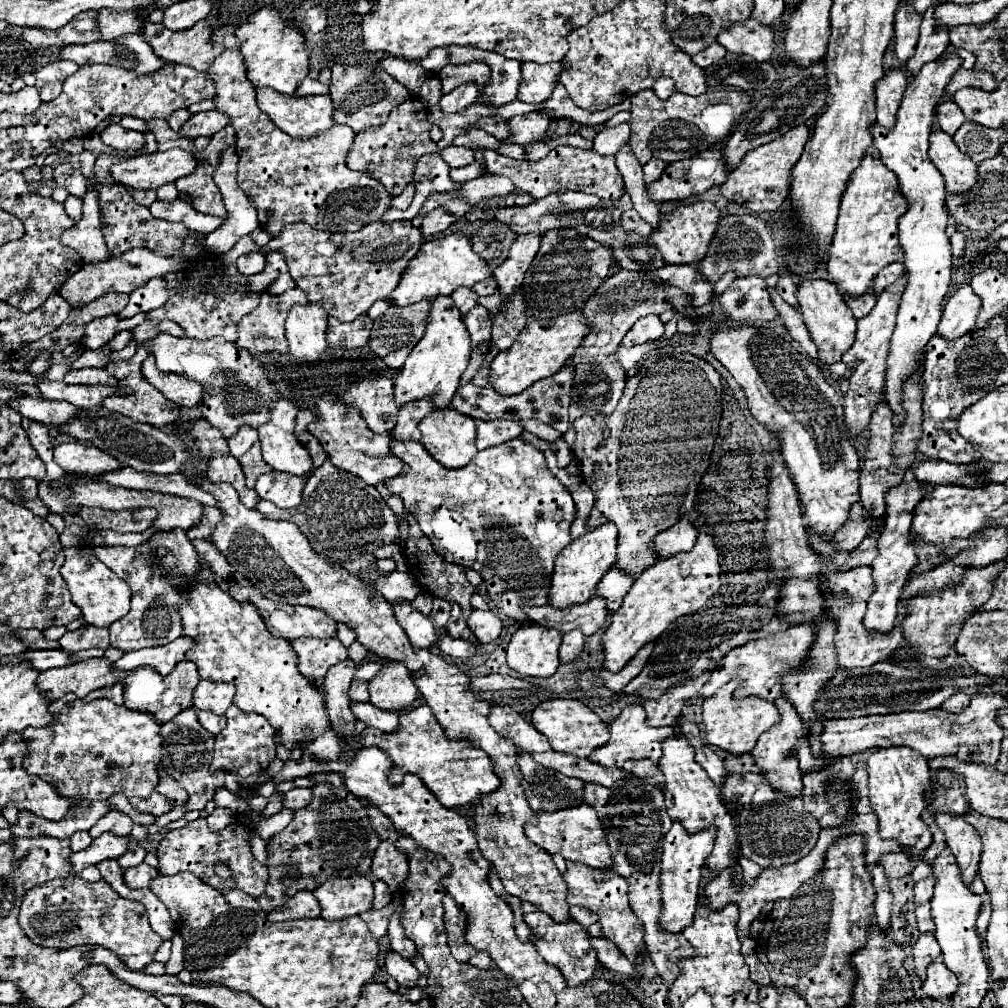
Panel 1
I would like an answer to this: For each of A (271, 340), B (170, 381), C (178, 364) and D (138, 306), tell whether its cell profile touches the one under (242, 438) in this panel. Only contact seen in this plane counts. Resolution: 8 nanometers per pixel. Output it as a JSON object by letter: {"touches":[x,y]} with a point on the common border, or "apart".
{"A":"apart","B":"apart","C":{"touches":[240,427]},"D":"apart"}

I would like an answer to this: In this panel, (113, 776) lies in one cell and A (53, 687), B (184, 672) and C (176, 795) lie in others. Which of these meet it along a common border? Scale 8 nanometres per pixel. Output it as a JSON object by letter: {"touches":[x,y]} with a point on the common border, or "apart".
{"A":{"touches":[65,694]},"B":{"touches":[142,711]},"C":{"touches":[158,778]}}

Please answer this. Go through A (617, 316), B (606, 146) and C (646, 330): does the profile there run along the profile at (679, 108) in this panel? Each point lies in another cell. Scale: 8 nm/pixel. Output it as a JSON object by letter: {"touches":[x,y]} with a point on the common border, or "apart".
{"A":"apart","B":{"touches":[629,129]},"C":"apart"}

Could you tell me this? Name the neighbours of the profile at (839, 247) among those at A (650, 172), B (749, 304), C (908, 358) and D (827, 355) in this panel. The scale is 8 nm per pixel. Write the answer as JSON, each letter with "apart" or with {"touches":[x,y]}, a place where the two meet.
{"A":"apart","B":"apart","C":{"touches":[905,199]},"D":{"touches":[837,287]}}

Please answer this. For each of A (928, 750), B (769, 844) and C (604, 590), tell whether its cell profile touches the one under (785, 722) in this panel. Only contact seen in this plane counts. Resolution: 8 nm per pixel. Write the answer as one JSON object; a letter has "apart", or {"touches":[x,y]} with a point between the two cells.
{"A":{"touches":[797,758]},"B":{"touches":[773,786]},"C":"apart"}

